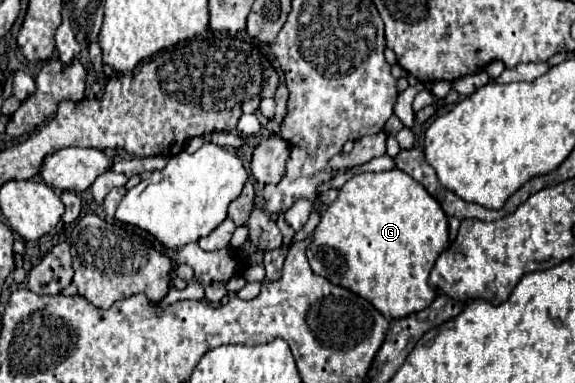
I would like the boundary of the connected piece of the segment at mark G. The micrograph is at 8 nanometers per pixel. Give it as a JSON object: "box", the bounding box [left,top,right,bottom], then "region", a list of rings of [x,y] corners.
{"box":[307,169,447,319],"region":[[[399,169],[385,173],[367,171],[353,175],[339,189],[337,199],[321,213],[321,221],[307,247],[307,259],[315,275],[327,277],[327,281],[343,289],[351,289],[387,319],[399,319],[425,309],[437,297],[429,287],[429,273],[435,265],[435,257],[445,249],[447,239],[447,217],[437,199],[431,197],[423,185]]]}

